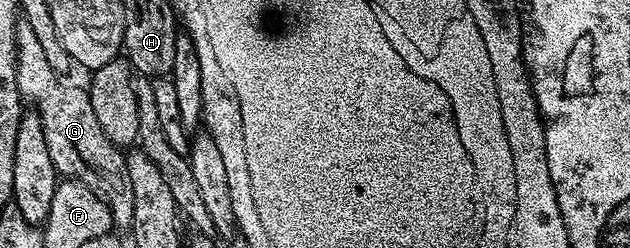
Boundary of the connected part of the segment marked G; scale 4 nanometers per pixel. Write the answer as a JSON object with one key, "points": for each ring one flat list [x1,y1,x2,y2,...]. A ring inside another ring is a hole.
{"points":[[27,23,16,26,16,74,21,98,33,101,40,117,50,159,61,178,81,181,108,204,113,226,131,226,134,219,134,187,130,187,130,171,125,154,102,131,94,107,90,107,87,88,75,89,50,67,46,51,34,39]]}

